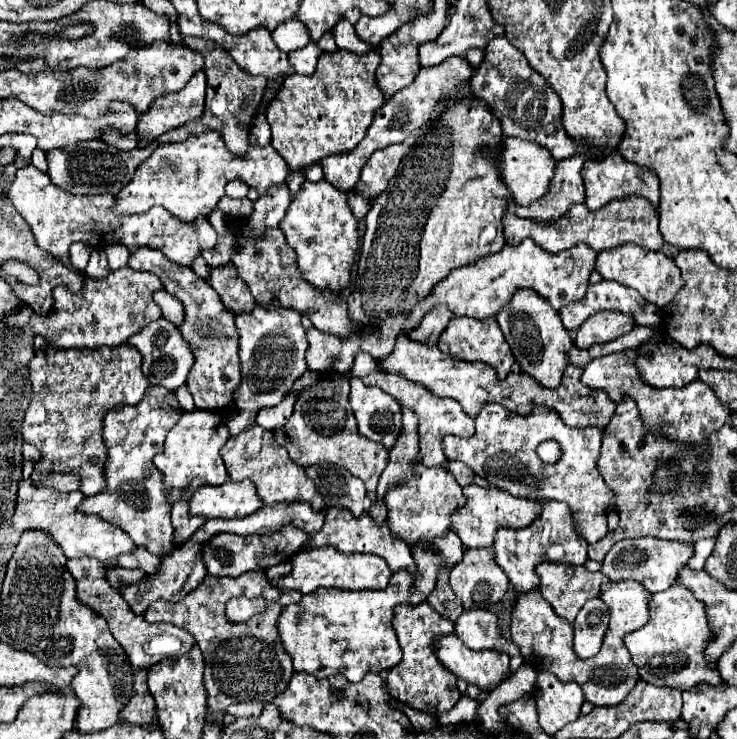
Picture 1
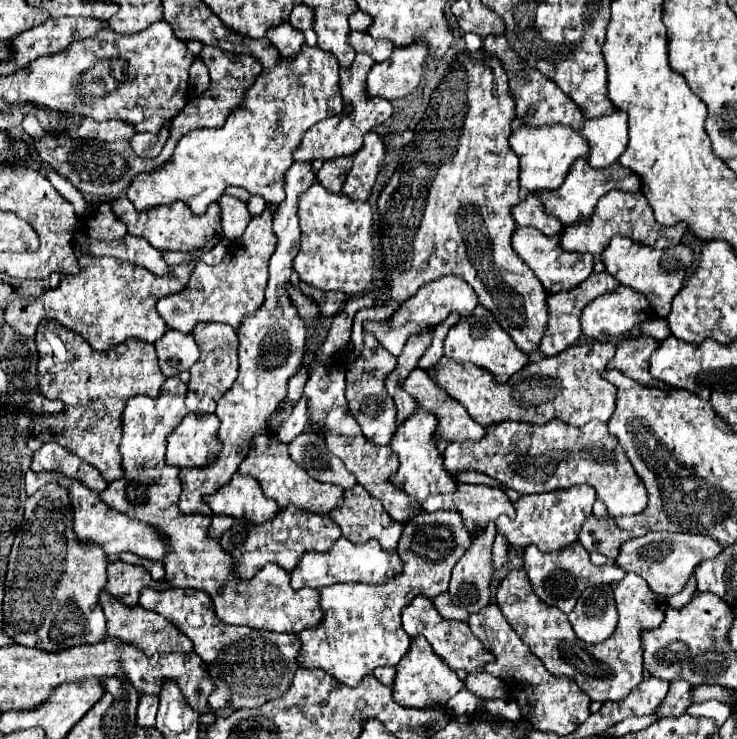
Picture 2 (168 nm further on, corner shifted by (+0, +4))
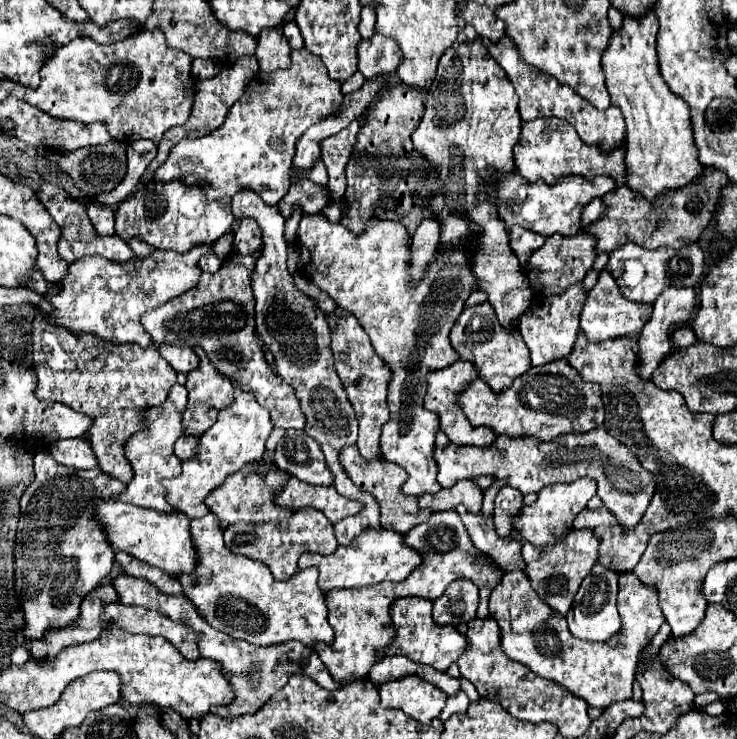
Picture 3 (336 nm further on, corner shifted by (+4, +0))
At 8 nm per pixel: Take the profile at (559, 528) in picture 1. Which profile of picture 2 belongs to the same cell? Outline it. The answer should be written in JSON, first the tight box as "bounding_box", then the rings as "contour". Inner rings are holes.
{"bounding_box":[496,484,596,552],"contour":[[[580,484],[580,486],[568,488],[568,490],[554,490],[554,492],[546,492],[546,494],[520,496],[514,502],[516,516],[514,518],[500,516],[496,520],[496,528],[498,528],[498,532],[506,534],[508,544],[514,548],[518,548],[518,546],[524,548],[528,544],[536,544],[540,552],[562,550],[578,540],[578,532],[580,532],[584,520],[592,514],[594,500],[596,500],[596,492],[588,484]]]}

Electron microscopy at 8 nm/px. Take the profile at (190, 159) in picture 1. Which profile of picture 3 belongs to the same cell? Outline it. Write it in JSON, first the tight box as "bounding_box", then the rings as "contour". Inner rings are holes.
{"bounding_box":[154,48,344,204],"contour":[[[304,48],[294,50],[290,68],[270,74],[258,72],[252,78],[252,82],[246,86],[244,96],[228,110],[226,122],[218,130],[202,138],[180,140],[172,148],[168,160],[154,172],[154,182],[180,180],[186,186],[200,186],[206,192],[208,200],[232,198],[240,190],[252,190],[260,194],[266,204],[280,204],[290,190],[290,160],[294,158],[298,136],[302,136],[302,132],[306,132],[306,128],[312,124],[336,114],[342,106],[342,98],[344,96],[340,92],[340,84],[326,76],[326,66]]]}

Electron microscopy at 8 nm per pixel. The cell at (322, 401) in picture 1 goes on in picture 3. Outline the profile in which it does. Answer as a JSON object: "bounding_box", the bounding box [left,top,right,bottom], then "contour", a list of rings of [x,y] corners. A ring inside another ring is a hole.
{"bounding_box":[340,444,432,534],"contour":[[[356,444],[342,448],[342,452],[340,452],[340,464],[344,466],[344,472],[350,476],[350,480],[358,488],[370,492],[378,500],[382,528],[398,532],[398,534],[406,534],[410,528],[414,528],[414,526],[418,526],[418,524],[422,524],[422,522],[426,522],[430,518],[432,512],[418,508],[416,496],[404,496],[402,494],[400,488],[406,482],[406,472],[400,466],[396,466],[392,462],[386,462],[382,458],[378,458],[378,460],[362,460]]]}

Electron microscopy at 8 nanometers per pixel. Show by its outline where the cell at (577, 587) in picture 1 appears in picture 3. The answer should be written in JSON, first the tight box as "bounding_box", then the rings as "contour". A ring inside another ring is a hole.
{"bounding_box":[522,528,598,614],"contour":[[[572,528],[570,536],[566,536],[566,540],[562,540],[562,544],[556,544],[554,548],[534,548],[526,542],[522,546],[522,558],[526,562],[524,572],[538,598],[544,600],[552,610],[566,614],[572,606],[578,586],[598,560],[598,538],[590,530]]]}

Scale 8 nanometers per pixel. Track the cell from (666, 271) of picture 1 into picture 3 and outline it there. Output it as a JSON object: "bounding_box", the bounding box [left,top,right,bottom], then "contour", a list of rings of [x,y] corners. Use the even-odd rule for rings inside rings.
{"bounding_box":[608,244,704,304],"contour":[[[626,244],[626,246],[610,252],[608,272],[614,276],[624,298],[628,298],[632,302],[654,304],[654,300],[670,286],[676,286],[676,288],[696,286],[696,282],[700,280],[700,276],[704,272],[704,254],[698,244],[680,248],[680,250],[676,250],[676,248],[646,250],[638,244]]]}

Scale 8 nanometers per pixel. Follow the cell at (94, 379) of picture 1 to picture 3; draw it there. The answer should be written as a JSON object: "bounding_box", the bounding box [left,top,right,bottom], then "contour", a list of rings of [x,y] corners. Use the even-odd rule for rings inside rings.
{"bounding_box":[32,312,176,484],"contour":[[[40,312],[32,322],[32,342],[34,342],[34,372],[38,376],[36,396],[38,400],[54,400],[70,406],[76,412],[82,412],[92,418],[92,426],[84,434],[88,444],[92,444],[98,468],[108,476],[128,484],[132,480],[132,468],[124,458],[124,442],[142,428],[142,410],[158,406],[166,400],[168,390],[176,384],[176,372],[160,356],[158,348],[140,348],[138,344],[106,344],[96,336],[74,336],[66,328],[58,328],[48,322]]]}

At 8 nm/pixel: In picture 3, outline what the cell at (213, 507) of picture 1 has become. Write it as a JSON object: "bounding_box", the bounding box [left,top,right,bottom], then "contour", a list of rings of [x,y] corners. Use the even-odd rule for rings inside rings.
{"bounding_box":[206,464,290,524],"contour":[[[246,464],[238,472],[230,474],[220,488],[210,492],[206,496],[206,506],[210,512],[222,522],[222,524],[234,524],[234,522],[266,522],[266,520],[286,520],[290,516],[290,508],[282,508],[274,504],[274,492],[282,490],[284,486],[284,474],[278,468],[272,468],[266,472],[266,476],[258,476],[254,472],[254,464]]]}

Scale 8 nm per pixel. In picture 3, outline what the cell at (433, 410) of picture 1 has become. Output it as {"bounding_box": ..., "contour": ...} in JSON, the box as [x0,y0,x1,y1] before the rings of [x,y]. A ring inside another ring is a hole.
{"bounding_box":[424,360,496,446],"contour":[[[458,360],[456,364],[452,366],[446,366],[446,368],[440,368],[440,370],[434,370],[428,374],[426,378],[426,396],[424,396],[424,408],[426,410],[432,410],[438,414],[440,418],[440,430],[450,438],[450,442],[454,444],[462,444],[462,446],[490,446],[494,440],[496,440],[496,434],[490,432],[490,428],[474,428],[468,420],[466,420],[466,414],[458,408],[456,404],[456,394],[470,382],[474,380],[478,374],[476,374],[476,368],[470,364],[470,362],[462,362]]]}

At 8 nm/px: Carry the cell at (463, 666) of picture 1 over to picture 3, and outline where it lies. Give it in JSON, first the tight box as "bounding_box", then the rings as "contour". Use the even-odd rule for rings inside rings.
{"bounding_box":[384,598,470,672],"contour":[[[398,598],[392,604],[390,614],[398,636],[394,644],[388,650],[384,650],[386,656],[402,654],[418,664],[426,664],[438,672],[446,672],[450,664],[454,664],[462,656],[462,652],[470,646],[468,638],[460,634],[454,626],[440,626],[432,620],[432,602],[426,598]]]}

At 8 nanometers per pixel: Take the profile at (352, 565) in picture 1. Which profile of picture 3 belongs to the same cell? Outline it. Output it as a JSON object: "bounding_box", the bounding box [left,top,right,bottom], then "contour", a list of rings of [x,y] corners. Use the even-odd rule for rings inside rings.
{"bounding_box":[298,530,422,592],"contour":[[[364,530],[358,538],[352,540],[350,546],[340,546],[334,554],[322,556],[306,552],[298,560],[298,570],[306,568],[318,568],[320,580],[318,586],[322,592],[328,592],[330,588],[360,588],[368,584],[380,584],[380,582],[402,582],[418,564],[422,562],[422,556],[408,548],[404,544],[404,538],[390,530]]]}

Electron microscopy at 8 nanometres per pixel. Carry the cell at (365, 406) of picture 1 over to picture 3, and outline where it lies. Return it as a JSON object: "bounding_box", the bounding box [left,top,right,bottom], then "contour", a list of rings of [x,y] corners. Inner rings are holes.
{"bounding_box":[332,316,392,460],"contour":[[[346,316],[340,320],[340,324],[332,332],[332,354],[336,362],[336,372],[346,388],[348,400],[356,412],[360,434],[358,434],[358,450],[362,458],[374,460],[380,456],[380,432],[386,420],[390,418],[388,412],[388,402],[386,402],[386,392],[388,384],[392,380],[390,366],[374,352],[370,338],[366,336],[364,328],[358,324],[354,316]]]}

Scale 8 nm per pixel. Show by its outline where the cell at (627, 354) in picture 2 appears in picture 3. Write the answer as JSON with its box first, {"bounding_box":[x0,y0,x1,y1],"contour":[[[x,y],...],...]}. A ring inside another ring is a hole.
{"bounding_box":[636,288,696,380],"contour":[[[668,288],[666,292],[662,292],[662,296],[658,296],[658,300],[654,302],[652,318],[638,336],[638,354],[636,354],[638,364],[636,364],[636,370],[638,370],[642,380],[648,380],[652,376],[654,368],[672,352],[672,344],[668,340],[670,326],[676,324],[676,322],[692,320],[694,308],[696,308],[696,292],[694,292],[694,288]]]}

